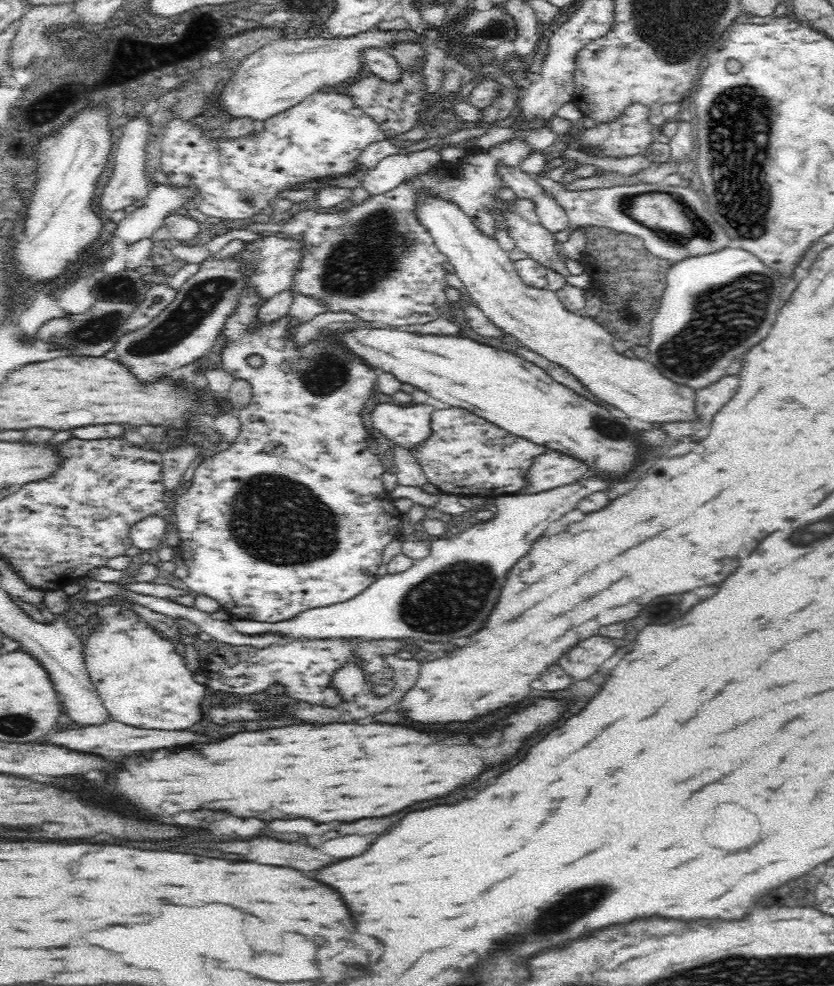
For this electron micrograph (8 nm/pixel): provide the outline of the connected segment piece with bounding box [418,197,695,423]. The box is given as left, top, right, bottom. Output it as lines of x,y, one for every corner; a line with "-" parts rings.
424,197
418,206
418,215
420,222
430,231
438,249
448,257
456,276
464,283
462,291
468,293
470,302
498,329
514,336
522,346
544,356
546,360
565,368
592,396
620,409
628,418
663,423
692,416
690,408
695,393
692,388
668,380
651,362
640,358
628,358
618,353
612,347
611,334
592,317
568,310
554,291
529,287
522,282
515,269
515,262
510,260
508,252
502,250
495,238
484,236
456,205
444,202
440,198

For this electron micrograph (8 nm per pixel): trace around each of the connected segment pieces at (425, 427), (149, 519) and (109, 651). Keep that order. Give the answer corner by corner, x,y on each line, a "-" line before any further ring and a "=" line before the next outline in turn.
378,402
370,412
368,426
383,434
387,440
410,448
429,435
429,418
433,410
434,406
426,403
398,406
=
163,514
145,516
129,530
133,546
147,552
155,552
161,545
164,534
168,531
=
120,601
116,603
104,602
104,604
96,604
96,610
91,617
87,619
88,632
80,636
83,654
83,661
85,669
88,673
89,681
92,683
93,689
96,691
97,697
101,701
101,705
105,708
105,712
112,720
124,724
130,724
130,726
140,726
140,728
162,728
162,730
184,730
188,728
190,724
194,724
198,718
200,718
200,710
198,710
198,704
203,700
203,694
206,693
206,686
203,681
194,676
194,673
186,667
184,657
176,652
175,645
166,638
162,637
162,634
158,632
158,629
148,622
145,622
126,602
120,604

